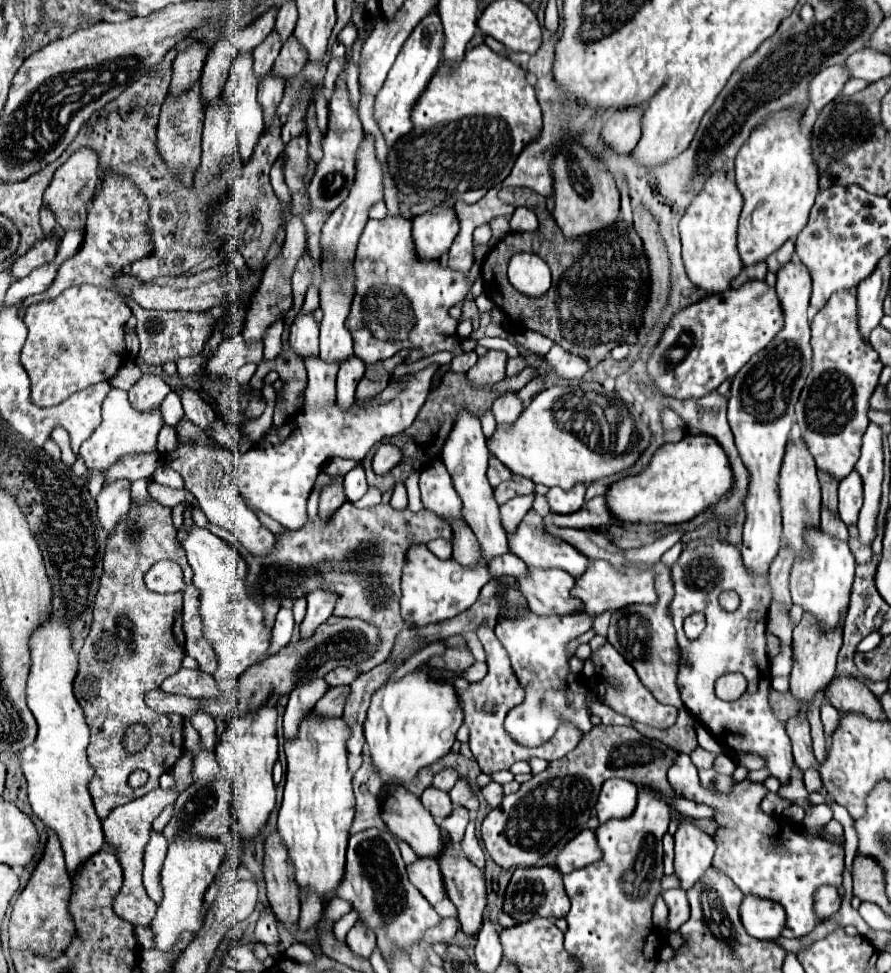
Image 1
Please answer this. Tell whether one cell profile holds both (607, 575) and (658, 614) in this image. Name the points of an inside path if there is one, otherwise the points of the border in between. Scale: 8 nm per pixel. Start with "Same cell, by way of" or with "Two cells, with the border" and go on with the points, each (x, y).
Two cells, with the border (612, 612), (629, 607), (629, 605), (657, 604), (658, 591), (655, 585), (655, 572), (650, 568)

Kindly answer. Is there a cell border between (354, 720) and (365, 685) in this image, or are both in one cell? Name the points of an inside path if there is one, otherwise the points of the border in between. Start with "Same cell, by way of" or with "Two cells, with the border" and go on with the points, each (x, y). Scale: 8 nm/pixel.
Same cell, by way of (354, 708)

